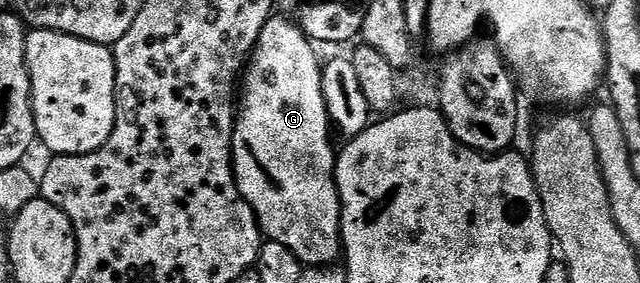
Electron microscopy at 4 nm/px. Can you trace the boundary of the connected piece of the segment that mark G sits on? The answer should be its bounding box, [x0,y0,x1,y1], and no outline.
[232,16,344,267]

